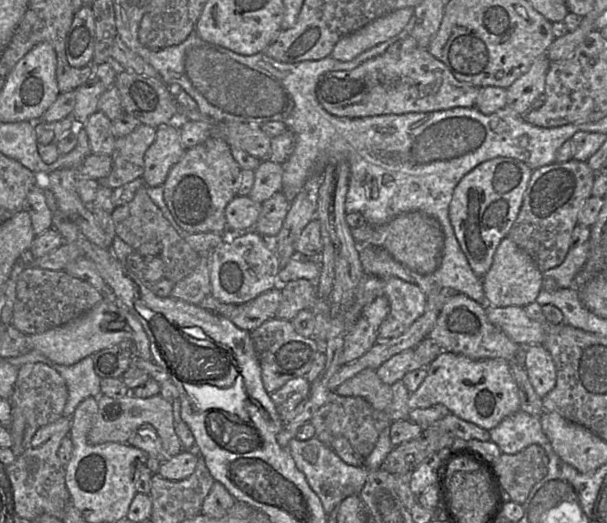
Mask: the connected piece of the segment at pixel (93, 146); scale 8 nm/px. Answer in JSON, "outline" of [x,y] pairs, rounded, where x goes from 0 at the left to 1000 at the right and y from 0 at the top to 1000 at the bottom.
{"outline":[[[165,212],[153,216],[137,239],[152,294],[183,296],[193,262],[185,250],[185,231]]]}

